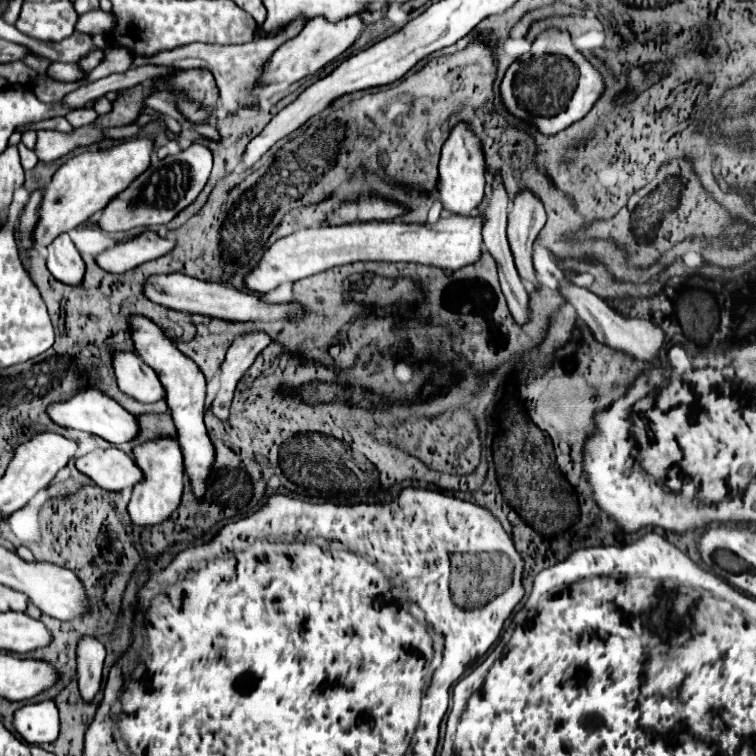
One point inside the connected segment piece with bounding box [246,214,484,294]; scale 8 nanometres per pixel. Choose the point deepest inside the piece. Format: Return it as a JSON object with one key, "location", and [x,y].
{"location":[453,242]}

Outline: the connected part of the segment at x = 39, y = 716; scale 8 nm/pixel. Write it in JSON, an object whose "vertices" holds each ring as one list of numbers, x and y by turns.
{"vertices":[[52,700,28,704,14,714,14,726,28,744,52,744,60,736,60,712]]}

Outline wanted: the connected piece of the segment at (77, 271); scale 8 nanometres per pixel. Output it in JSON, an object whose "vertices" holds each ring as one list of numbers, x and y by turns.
{"vertices":[[60,234,48,246,46,266,48,266,50,274,56,280,64,282,64,284,76,286,84,278,84,262,82,262,82,256,80,256,78,248,74,246,74,242,70,240,68,234]]}

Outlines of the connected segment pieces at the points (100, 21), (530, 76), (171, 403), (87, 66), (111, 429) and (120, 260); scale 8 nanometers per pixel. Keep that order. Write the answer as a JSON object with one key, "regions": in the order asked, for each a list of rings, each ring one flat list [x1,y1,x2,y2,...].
{"regions":[[[102,10,86,12,76,22,76,30,84,34,112,34,114,26,116,26,116,16]],[[546,28,544,32,540,32,532,44,532,50,524,56,520,56,506,72,502,84,500,84,500,96,502,96,502,104,504,108,518,120,532,124,540,134,544,136,554,136,560,130,568,128,570,124,578,122,580,118,584,118,592,106,596,104,596,100,600,98,600,94,604,92,604,78,602,74,582,56,582,52,574,46,572,36,568,30,560,30,560,28]],[[136,316,136,320,132,320,132,328,136,328,136,332,132,334,132,340,136,344,138,356,150,368,154,368,154,372,158,374,158,378,160,378,164,390,166,390,168,410,170,410,174,426,176,426,176,440,178,440,182,456,184,456,184,474,188,476,192,494,198,500,202,500,206,496,208,478,212,474,212,464,214,464,214,446,212,446,212,442,206,434,206,426,204,426,204,420,202,420,204,418,204,400,206,400,204,374,150,320,140,320,140,316]],[[92,50,92,52,88,52,86,56,82,56,76,64,78,64,78,68,80,68,82,72,90,72,90,70,94,70,104,58,106,58,106,52,104,52,104,50]],[[78,392,76,396,72,396,72,400,66,400,64,404,54,404,52,408,48,408,48,414,58,426,96,434,114,446,134,440,136,434,140,432,138,420,130,412,126,412,118,402,104,396,102,392]],[[146,230,144,234,140,234,138,238,126,244,118,244,114,248,104,250,102,254,96,256,96,262,106,272,126,274,128,270,134,270,144,262,150,262,168,254,174,246,176,246,174,240,166,240,152,230]]]}

